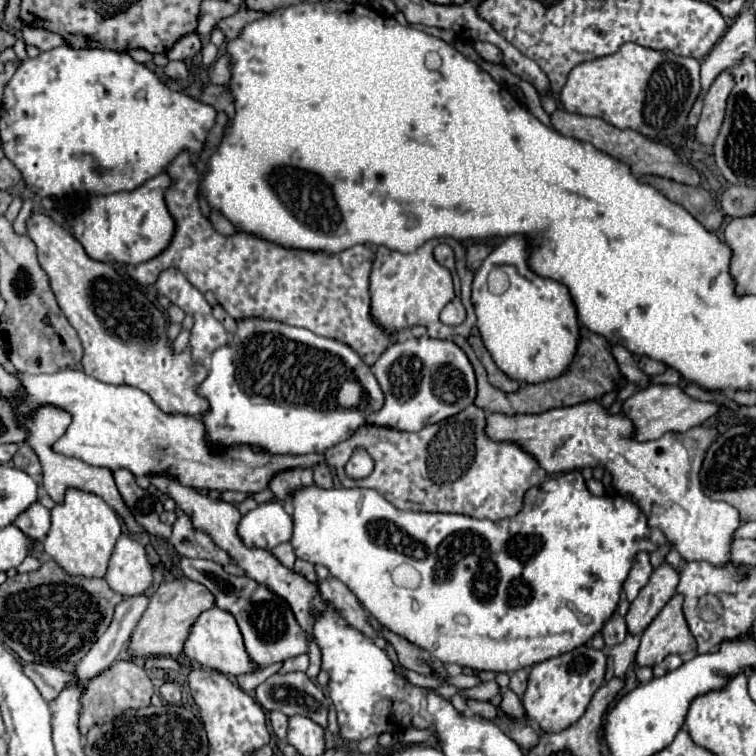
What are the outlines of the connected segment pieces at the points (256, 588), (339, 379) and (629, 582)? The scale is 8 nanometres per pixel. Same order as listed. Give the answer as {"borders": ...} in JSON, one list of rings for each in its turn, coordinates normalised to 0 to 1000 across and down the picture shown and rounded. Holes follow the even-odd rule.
{"borders":[[[[238,738],[235,751],[243,765],[272,775],[275,783],[280,783],[280,788],[283,788],[283,799],[288,804],[304,810],[312,817],[315,831],[323,844],[328,870],[336,876],[339,884],[352,884],[362,876],[376,876],[381,870],[407,862],[407,841],[394,828],[381,796],[376,791],[365,788],[349,772],[344,772],[333,765],[307,762],[294,749],[283,746],[280,741]]],[[[341,421],[315,423],[315,439],[304,447],[304,460],[288,460],[288,466],[283,466],[278,495],[267,505],[267,513],[262,513],[262,521],[272,524],[278,529],[278,545],[272,545],[272,550],[267,550],[267,558],[272,561],[272,566],[278,566],[278,577],[283,577],[283,582],[299,582],[299,587],[347,587],[347,593],[352,593],[352,598],[357,598],[357,601],[386,601],[386,603],[410,601],[410,598],[429,601],[434,593],[450,587],[452,582],[460,582],[484,558],[484,550],[489,545],[503,542],[508,537],[508,521],[503,516],[497,497],[492,495],[489,484],[481,481],[481,476],[463,458],[458,458],[450,450],[442,450],[442,447],[429,447],[429,444],[413,442],[410,437],[402,437],[402,434],[389,434],[389,431],[381,431],[381,429],[373,429],[373,426],[341,423]],[[458,503],[471,503],[479,511],[487,530],[484,540],[450,540],[444,534],[447,516]]],[[[844,730],[841,738],[839,738],[839,746],[833,751],[833,759],[831,759],[828,770],[825,770],[825,778],[823,778],[833,796],[844,788],[847,778],[860,765],[860,757],[862,757],[862,749],[860,749],[860,741],[857,741],[857,733],[854,730]]]]}

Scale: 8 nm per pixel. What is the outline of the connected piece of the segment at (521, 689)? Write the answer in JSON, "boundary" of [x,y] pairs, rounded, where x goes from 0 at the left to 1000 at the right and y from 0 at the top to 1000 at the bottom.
{"boundary":[[[683,886],[675,892],[675,910],[680,910],[680,915],[685,921],[690,921],[696,915],[698,907],[698,889],[696,886]]]}

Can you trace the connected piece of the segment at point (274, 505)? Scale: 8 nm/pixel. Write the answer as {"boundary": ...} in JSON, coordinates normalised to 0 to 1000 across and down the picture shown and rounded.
{"boundary":[[[352,664],[341,677],[328,677],[315,693],[315,709],[328,725],[360,728],[370,717],[381,717],[386,706],[386,685],[370,664]]]}

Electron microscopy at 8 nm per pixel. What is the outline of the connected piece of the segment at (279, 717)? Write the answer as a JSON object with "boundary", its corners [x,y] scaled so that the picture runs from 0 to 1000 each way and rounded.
{"boundary":[[[362,939],[362,942],[357,942],[357,958],[360,958],[362,971],[365,971],[370,979],[376,979],[376,976],[378,976],[378,958],[381,958],[381,947],[378,947],[378,944],[373,944],[373,942],[368,942],[368,939]]]}

